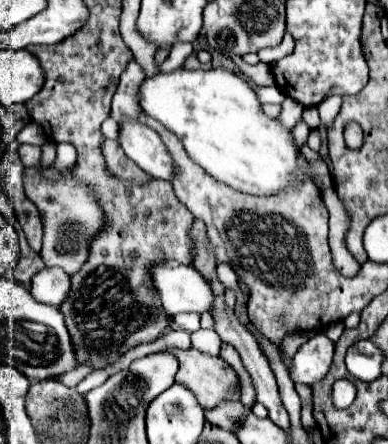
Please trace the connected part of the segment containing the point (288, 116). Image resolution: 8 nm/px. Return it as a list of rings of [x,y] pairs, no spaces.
[[[285,99],[283,101],[283,111],[279,115],[279,121],[287,127],[295,127],[295,123],[301,119],[301,113],[303,113],[303,105],[299,105],[297,101],[293,99]]]

